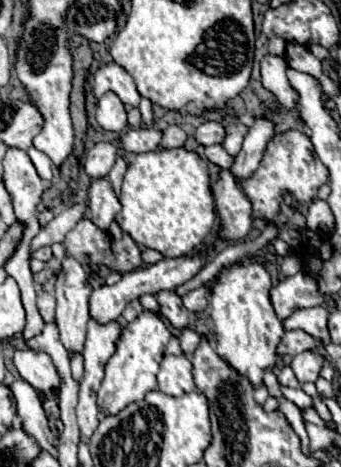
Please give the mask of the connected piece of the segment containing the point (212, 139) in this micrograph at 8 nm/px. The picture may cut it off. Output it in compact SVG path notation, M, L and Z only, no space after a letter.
M203 122L197 132L195 132L195 140L201 144L201 146L213 146L213 144L223 144L223 138L225 138L225 130L219 122Z

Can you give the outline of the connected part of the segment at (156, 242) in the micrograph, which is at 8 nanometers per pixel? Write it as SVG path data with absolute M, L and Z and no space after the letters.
M183 148L131 156L123 178L121 206L115 218L121 230L139 246L157 250L165 258L179 258L195 250L209 238L217 222L207 162L197 152Z

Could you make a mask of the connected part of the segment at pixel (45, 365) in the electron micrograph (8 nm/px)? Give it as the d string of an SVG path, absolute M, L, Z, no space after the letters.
M21 348L21 350L15 350L13 362L21 378L27 380L35 390L47 392L51 388L59 388L59 374L49 354Z

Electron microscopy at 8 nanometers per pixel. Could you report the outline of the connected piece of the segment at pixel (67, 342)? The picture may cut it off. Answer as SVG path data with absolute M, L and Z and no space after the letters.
M65 258L61 274L55 280L57 298L57 328L61 344L67 352L79 354L85 344L85 328L89 322L89 294L87 272L75 258Z

